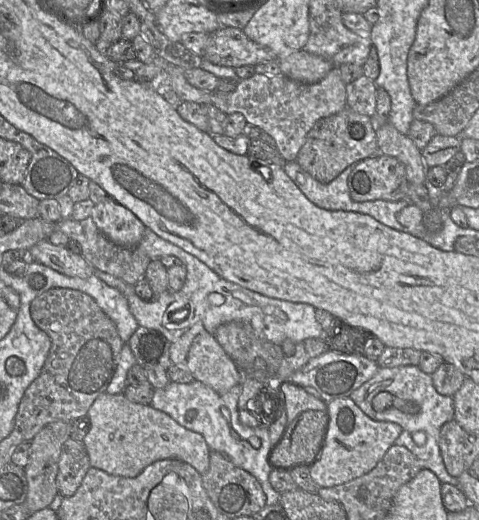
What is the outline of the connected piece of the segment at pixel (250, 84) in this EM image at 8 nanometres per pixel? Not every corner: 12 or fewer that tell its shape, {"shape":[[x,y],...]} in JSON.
{"shape":[[156,53],[176,102],[241,113],[295,161],[317,121],[347,107],[334,67],[314,84],[256,73],[234,91],[190,85]]}

